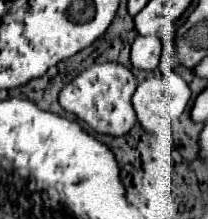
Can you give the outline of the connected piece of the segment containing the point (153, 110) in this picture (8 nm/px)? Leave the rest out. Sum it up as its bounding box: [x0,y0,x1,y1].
[132,72,190,130]

